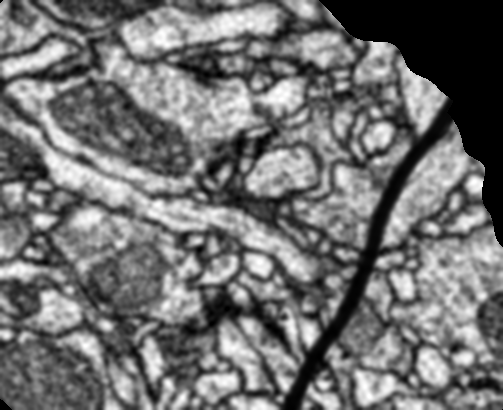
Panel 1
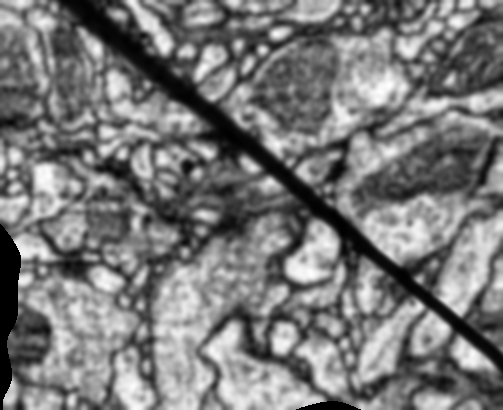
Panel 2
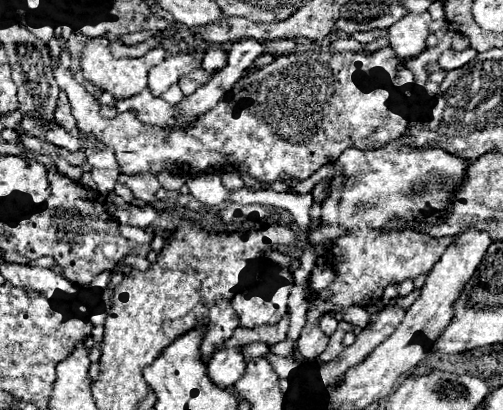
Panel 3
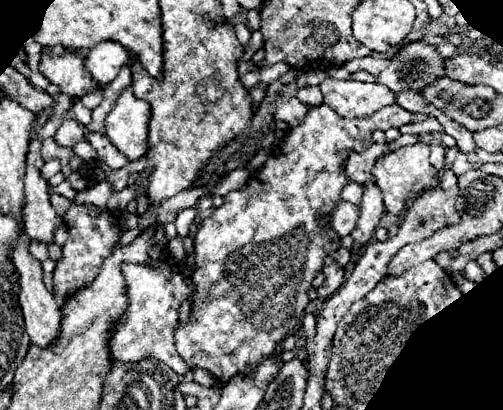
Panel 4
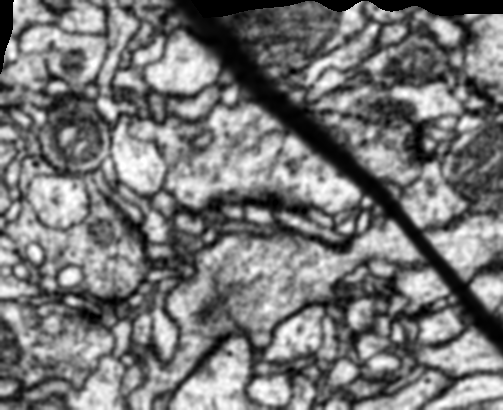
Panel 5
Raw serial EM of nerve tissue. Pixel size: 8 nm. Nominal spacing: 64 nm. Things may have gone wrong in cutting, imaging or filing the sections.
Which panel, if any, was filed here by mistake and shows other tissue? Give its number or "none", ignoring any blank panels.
none

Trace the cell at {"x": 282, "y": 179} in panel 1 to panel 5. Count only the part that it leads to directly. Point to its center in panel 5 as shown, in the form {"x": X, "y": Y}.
{"x": 298, "y": 337}

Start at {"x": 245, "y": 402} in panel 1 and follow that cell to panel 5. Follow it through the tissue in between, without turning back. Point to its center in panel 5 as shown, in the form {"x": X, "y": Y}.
{"x": 189, "y": 67}

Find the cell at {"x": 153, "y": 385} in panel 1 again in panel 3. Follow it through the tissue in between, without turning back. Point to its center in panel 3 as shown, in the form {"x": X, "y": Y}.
{"x": 216, "y": 59}

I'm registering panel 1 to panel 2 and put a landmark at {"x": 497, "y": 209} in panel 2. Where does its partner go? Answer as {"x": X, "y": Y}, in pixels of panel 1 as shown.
{"x": 104, "y": 47}

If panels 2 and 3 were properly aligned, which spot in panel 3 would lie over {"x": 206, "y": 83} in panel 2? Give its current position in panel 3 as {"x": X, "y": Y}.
{"x": 208, "y": 81}

